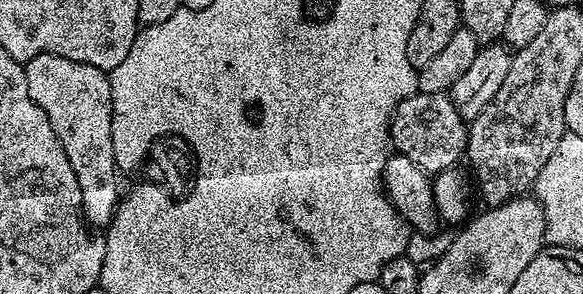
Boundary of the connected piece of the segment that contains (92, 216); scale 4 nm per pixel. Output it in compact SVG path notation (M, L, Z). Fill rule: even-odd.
M38 53L24 65L28 79L28 95L48 115L72 171L80 183L82 216L89 226L109 226L118 207L118 177L120 166L114 162L112 147L112 91L107 70L97 69L88 63L76 63L76 59L64 59L60 55Z

